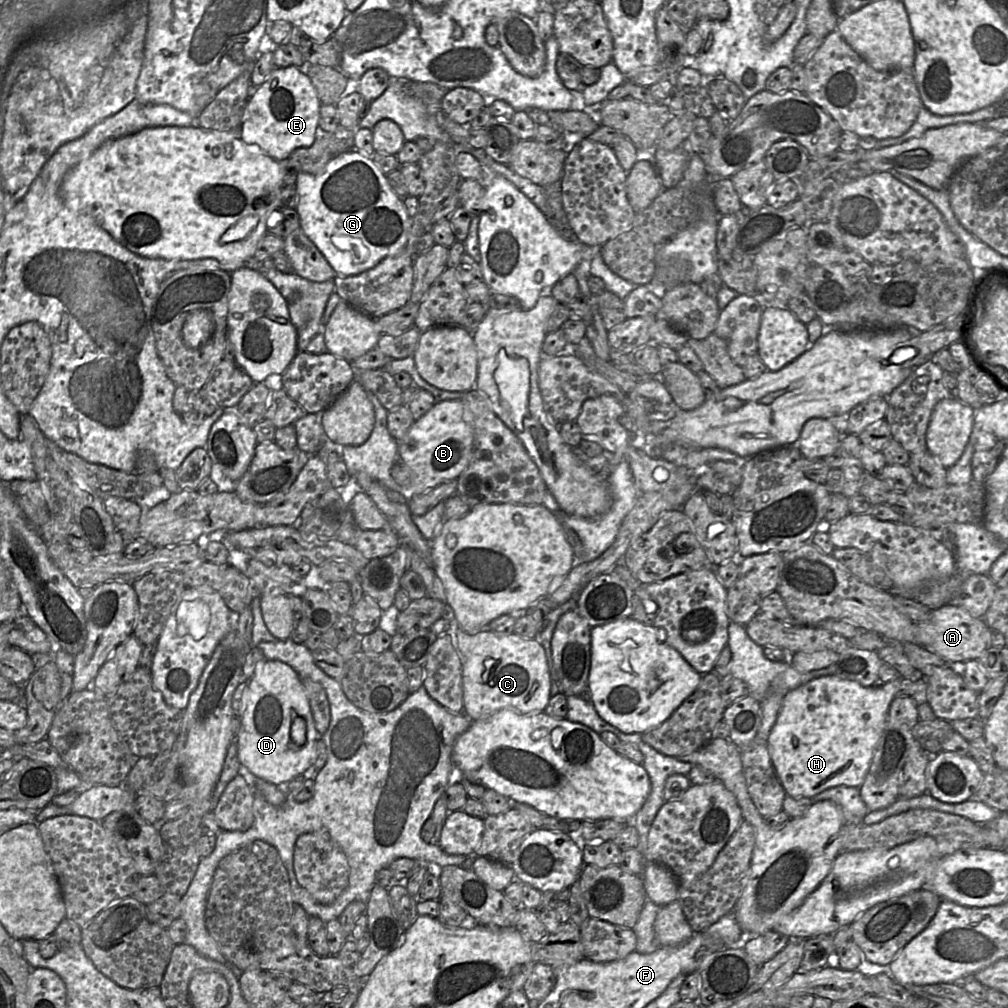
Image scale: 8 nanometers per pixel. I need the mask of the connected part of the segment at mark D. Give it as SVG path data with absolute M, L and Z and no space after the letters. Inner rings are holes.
M265 659L257 664L247 688L248 703L236 734L238 759L255 777L280 788L285 787L295 776L302 775L315 763L317 741L322 736L316 729L301 678L288 664ZM297 716L306 721L306 740L302 746L295 746L291 740L291 724Z

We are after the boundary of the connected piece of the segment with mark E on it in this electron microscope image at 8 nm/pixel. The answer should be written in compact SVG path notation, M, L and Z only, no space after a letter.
M299 67L275 68L260 86L254 88L244 110L239 138L259 146L268 156L285 160L294 150L309 147L318 132L321 102L309 79Z

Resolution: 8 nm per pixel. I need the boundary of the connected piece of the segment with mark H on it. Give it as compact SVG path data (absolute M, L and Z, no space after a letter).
M832 675L812 679L785 693L767 745L776 775L787 796L813 798L838 786L861 787L888 721L890 705L897 697L899 682L900 679L881 686L864 687L857 681Z

